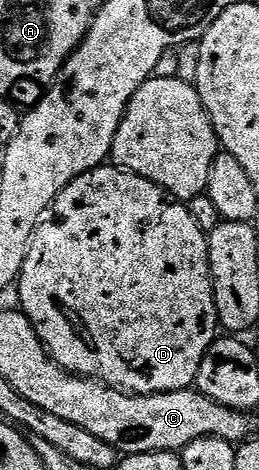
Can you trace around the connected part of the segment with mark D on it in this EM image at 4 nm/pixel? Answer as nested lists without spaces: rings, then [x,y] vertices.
[[[99,166],[91,172],[78,176],[50,205],[45,216],[38,222],[34,237],[30,240],[30,249],[24,258],[22,272],[17,278],[21,312],[32,322],[36,334],[51,360],[61,368],[76,376],[88,376],[109,384],[111,388],[120,388],[124,392],[133,392],[135,396],[151,396],[157,392],[179,392],[190,388],[198,379],[200,362],[204,354],[217,339],[220,325],[215,306],[214,286],[210,274],[209,237],[195,223],[189,207],[175,199],[166,189],[158,187],[135,172],[125,171],[117,166]]]

